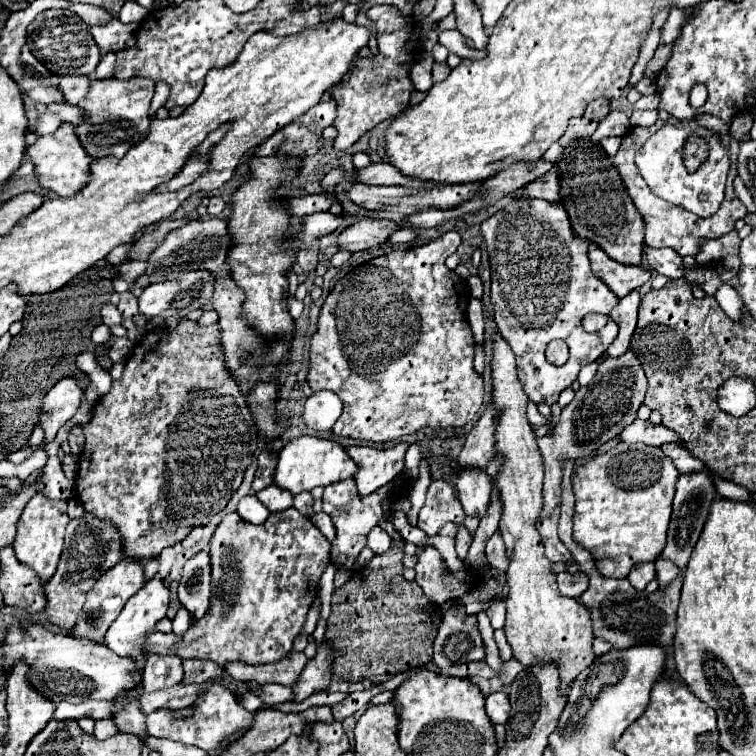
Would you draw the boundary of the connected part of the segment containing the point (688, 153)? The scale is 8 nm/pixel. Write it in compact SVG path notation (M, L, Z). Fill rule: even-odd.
M689 135L687 137L687 147L685 147L685 159L687 159L687 167L689 171L695 171L705 159L707 159L707 151L709 151L709 143L699 137L699 135Z

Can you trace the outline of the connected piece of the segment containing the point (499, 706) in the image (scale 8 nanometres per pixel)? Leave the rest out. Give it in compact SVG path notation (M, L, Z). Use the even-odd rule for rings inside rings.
M499 691L499 693L491 693L487 699L485 699L485 711L491 719L491 723L507 723L509 719L509 697Z

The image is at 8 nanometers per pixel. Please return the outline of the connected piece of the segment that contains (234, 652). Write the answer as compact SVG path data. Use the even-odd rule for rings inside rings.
M293 507L273 513L263 525L247 523L237 513L229 513L211 539L209 555L213 597L207 615L183 635L153 633L153 637L149 637L149 653L177 655L181 659L211 659L219 665L225 665L227 661L245 661L251 665L279 661L291 651L317 595L319 579L329 563L329 541L309 517Z

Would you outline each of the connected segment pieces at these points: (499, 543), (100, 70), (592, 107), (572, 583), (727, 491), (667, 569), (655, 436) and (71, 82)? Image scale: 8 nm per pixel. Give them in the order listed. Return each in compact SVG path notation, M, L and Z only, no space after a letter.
M499 531L489 539L487 549L485 549L485 557L487 557L489 565L499 569L499 571L505 571L509 567L509 557L507 557L505 543L503 543L503 537Z
M107 53L101 63L97 65L97 71L95 71L95 77L97 79L109 79L113 77L113 67L115 67L115 55L113 53Z
M599 97L599 99L595 99L595 101L591 101L591 103L587 105L585 117L595 119L595 121L601 121L601 119L609 113L609 105L611 105L611 101L607 101L605 97Z
M557 573L557 585L563 595L579 597L587 589L587 575L583 575L583 573L577 573L577 575Z
M715 475L713 476L713 482L719 496L736 501L751 501L752 496L750 492L732 481L721 479Z
M659 557L655 561L655 565L657 565L657 581L661 587L669 585L669 581L673 581L673 577L677 577L677 573L679 573L679 567L673 565L673 561L669 561L669 559Z
M635 419L631 425L627 425L621 433L619 439L625 443L645 443L645 445L663 445L667 441L675 441L681 445L677 433L673 433L671 429L663 427L663 425L653 425L649 421L643 419Z
M61 77L59 91L65 97L65 103L77 105L89 91L89 77Z

